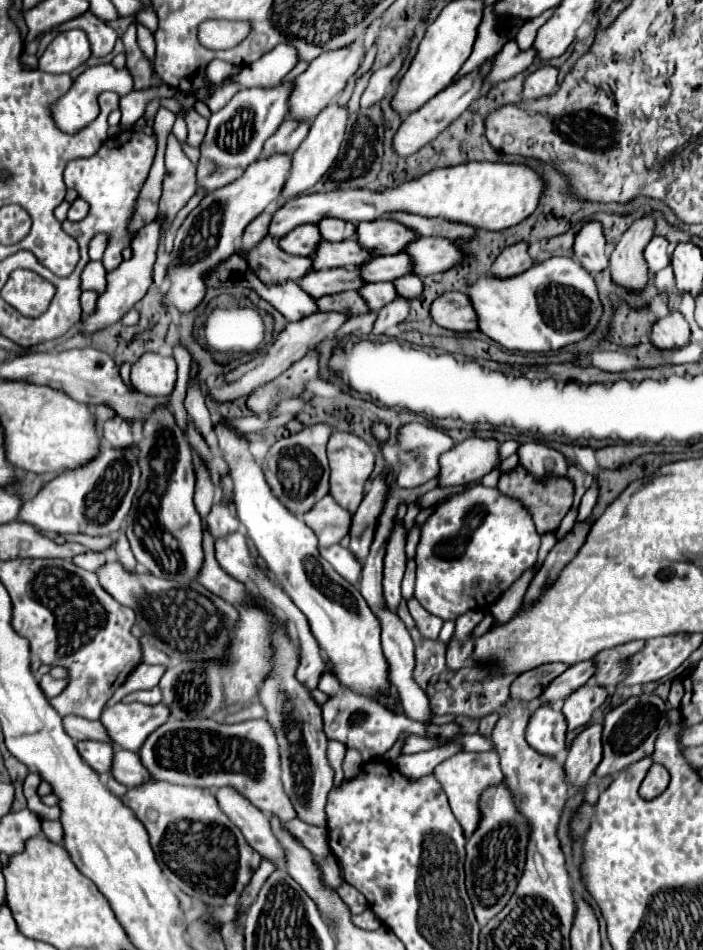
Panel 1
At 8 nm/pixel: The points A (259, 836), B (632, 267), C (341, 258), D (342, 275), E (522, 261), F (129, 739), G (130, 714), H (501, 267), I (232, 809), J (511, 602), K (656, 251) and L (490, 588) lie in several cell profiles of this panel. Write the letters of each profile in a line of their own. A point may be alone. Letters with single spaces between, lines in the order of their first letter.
A I
B
C
D
E H
F G
J
K
L

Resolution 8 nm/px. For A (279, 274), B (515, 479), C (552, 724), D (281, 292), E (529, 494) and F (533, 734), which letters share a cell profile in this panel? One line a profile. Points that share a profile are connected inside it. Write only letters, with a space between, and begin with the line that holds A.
A
B E
C F
D

